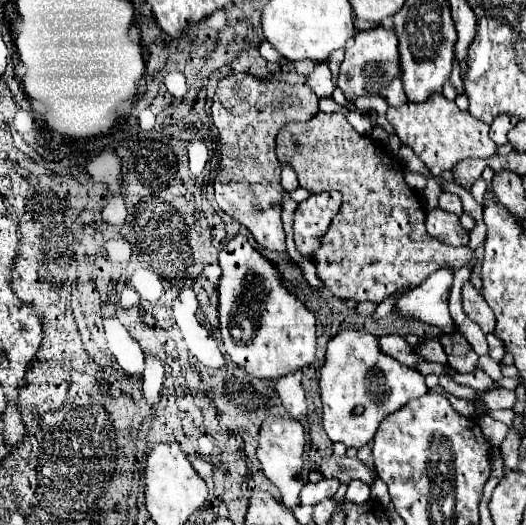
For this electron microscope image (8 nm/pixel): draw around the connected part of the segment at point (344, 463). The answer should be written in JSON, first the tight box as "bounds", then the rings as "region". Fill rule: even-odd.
{"bounds":[317,455,373,485],"region":[[[329,455],[329,457],[323,457],[317,471],[325,477],[325,479],[339,479],[341,483],[349,485],[349,479],[361,479],[365,481],[367,485],[373,483],[373,473],[371,469],[359,461],[357,457],[337,457],[337,455]]]}

